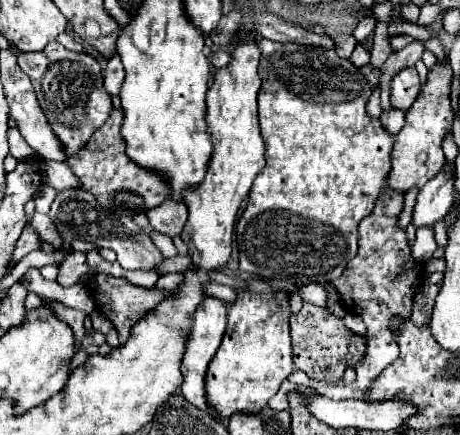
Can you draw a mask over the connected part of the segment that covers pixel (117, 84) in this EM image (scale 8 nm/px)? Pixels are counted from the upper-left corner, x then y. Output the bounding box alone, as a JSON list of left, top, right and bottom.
[105,55,125,95]

